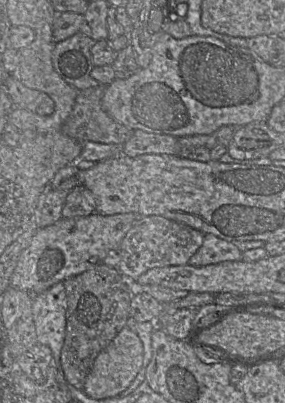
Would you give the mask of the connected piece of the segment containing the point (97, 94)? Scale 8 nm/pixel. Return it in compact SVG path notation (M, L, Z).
M106 85L80 90L73 109L62 125L62 132L79 141L121 144L133 135L130 128L116 122L101 106Z

